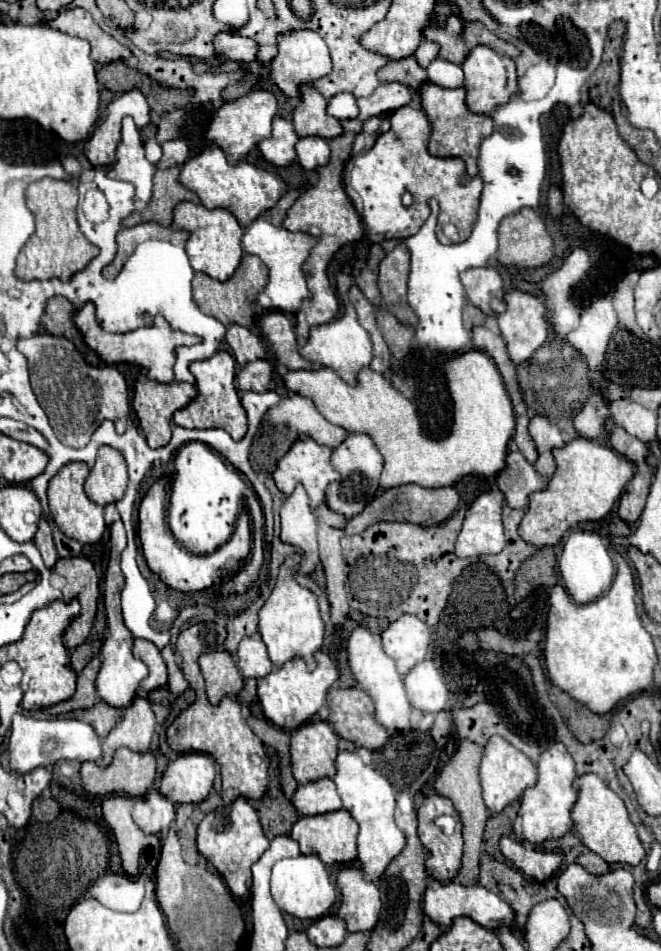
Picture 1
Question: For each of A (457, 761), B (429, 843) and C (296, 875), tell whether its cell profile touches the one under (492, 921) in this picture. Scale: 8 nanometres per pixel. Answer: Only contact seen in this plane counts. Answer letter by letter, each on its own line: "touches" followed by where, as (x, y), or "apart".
A: touches (464, 883)
B: touches (440, 881)
C: apart

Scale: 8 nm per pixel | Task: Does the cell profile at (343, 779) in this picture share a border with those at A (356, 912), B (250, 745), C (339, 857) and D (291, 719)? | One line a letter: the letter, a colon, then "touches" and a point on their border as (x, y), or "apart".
A: touches (366, 879)
B: apart
C: touches (358, 829)
D: apart

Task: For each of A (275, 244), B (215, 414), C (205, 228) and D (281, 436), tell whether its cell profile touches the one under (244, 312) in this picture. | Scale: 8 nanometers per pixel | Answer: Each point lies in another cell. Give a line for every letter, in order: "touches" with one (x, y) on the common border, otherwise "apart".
A: touches (267, 275)
B: apart
C: touches (220, 279)
D: apart

